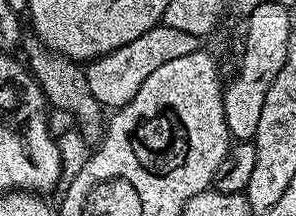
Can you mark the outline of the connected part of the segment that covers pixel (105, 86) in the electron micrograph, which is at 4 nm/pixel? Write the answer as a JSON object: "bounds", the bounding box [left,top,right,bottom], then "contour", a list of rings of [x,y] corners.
{"bounds":[83,24,202,108],"contour":[[[161,24],[150,28],[150,32],[138,36],[138,40],[130,40],[130,44],[122,44],[122,48],[114,48],[114,52],[91,59],[83,67],[86,84],[94,100],[98,100],[101,107],[119,108],[130,104],[130,100],[134,100],[138,88],[142,88],[142,83],[157,68],[162,68],[162,64],[170,60],[178,60],[182,56],[190,56],[190,52],[201,49],[201,46],[202,42],[199,37]]]}

